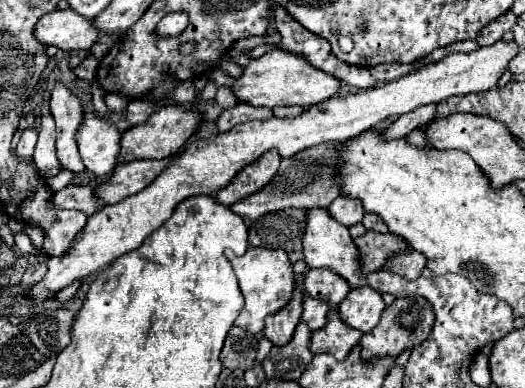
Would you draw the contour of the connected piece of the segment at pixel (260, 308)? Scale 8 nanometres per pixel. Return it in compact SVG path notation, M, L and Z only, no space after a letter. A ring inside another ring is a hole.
M249 248L243 256L235 256L231 250L225 250L225 256L231 260L233 272L239 280L239 288L245 296L245 306L243 306L241 314L237 316L235 324L247 332L259 334L265 328L265 316L281 310L285 304L289 304L289 300L293 296L295 274L293 274L293 266L287 258L287 252L285 250Z

